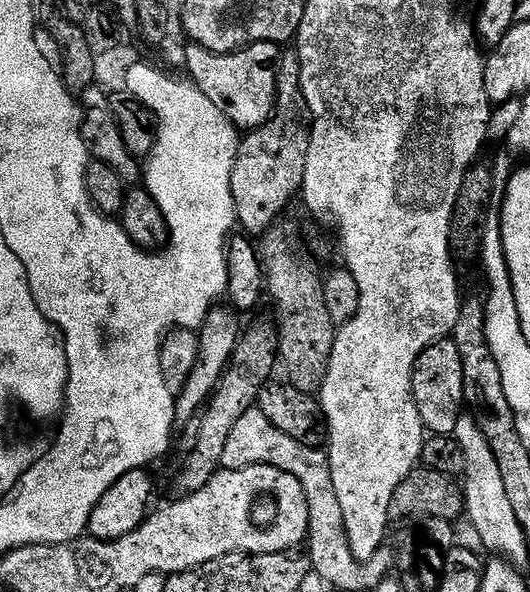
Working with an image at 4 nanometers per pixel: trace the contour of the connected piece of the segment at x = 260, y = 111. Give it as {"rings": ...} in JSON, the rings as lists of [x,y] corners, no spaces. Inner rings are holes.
{"rings":[[[258,42],[239,52],[211,52],[194,43],[184,52],[187,79],[196,85],[238,130],[262,126],[276,108],[276,83],[282,48],[279,44]]]}

